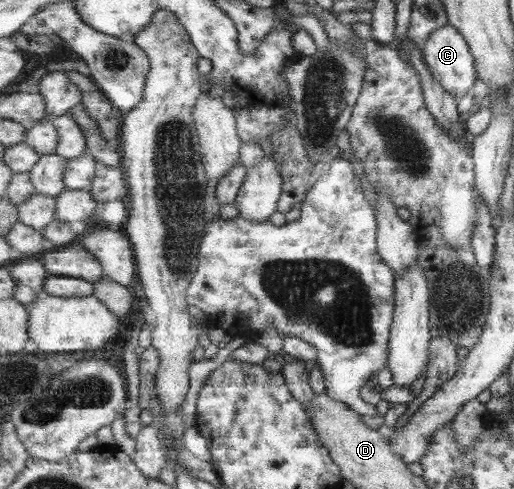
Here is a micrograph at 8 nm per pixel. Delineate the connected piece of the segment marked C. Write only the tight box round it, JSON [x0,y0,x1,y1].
[422,25,478,98]

